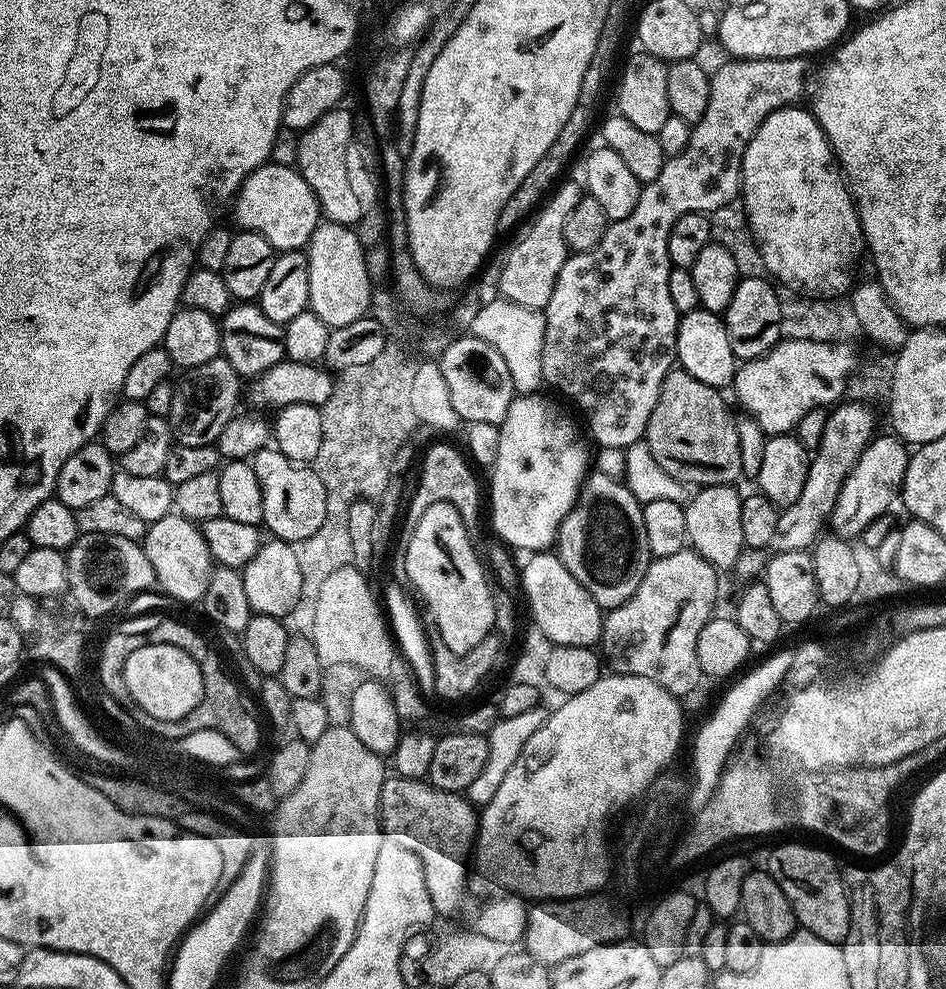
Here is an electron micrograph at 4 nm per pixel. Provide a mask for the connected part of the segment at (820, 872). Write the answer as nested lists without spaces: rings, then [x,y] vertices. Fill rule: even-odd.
[[[780,844],[768,856],[766,870],[782,886],[790,902],[796,923],[803,931],[831,944],[840,944],[848,936],[852,919],[850,892],[845,877],[840,877],[836,860],[812,844]]]

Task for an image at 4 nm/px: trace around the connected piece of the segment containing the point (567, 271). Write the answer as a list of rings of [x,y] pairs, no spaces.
[[[802,56],[794,58],[762,58],[761,60],[741,60],[739,58],[725,59],[725,64],[720,64],[711,73],[710,82],[710,102],[706,102],[706,114],[696,124],[692,125],[690,142],[676,156],[669,156],[664,161],[662,171],[658,178],[654,178],[648,184],[643,185],[638,198],[638,206],[634,206],[631,214],[626,214],[626,218],[611,221],[602,234],[602,242],[594,246],[594,250],[589,252],[574,252],[565,260],[562,270],[558,274],[558,282],[554,286],[554,294],[550,294],[550,302],[542,309],[544,321],[546,322],[546,338],[544,339],[544,349],[542,350],[542,370],[544,371],[543,383],[553,384],[564,396],[569,396],[578,407],[584,411],[584,416],[588,419],[588,428],[592,431],[591,439],[600,443],[601,449],[619,448],[628,449],[632,444],[641,443],[644,440],[644,432],[648,429],[650,414],[658,402],[658,394],[662,390],[662,382],[666,374],[671,372],[676,360],[676,335],[680,325],[681,313],[676,311],[674,301],[670,298],[670,274],[673,270],[673,262],[668,253],[668,243],[670,242],[670,230],[674,230],[674,222],[682,218],[682,214],[691,212],[702,212],[710,214],[715,208],[721,208],[733,203],[741,195],[740,175],[742,174],[742,162],[746,154],[746,146],[752,140],[752,135],[758,130],[760,123],[766,119],[771,112],[777,112],[779,108],[796,106],[801,103],[804,96],[804,79],[808,76],[809,61]]]

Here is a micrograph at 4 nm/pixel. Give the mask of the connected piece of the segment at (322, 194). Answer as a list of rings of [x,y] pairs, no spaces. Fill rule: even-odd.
[[[337,107],[328,112],[314,126],[300,133],[298,158],[295,167],[306,178],[306,186],[314,190],[320,203],[320,211],[325,221],[333,224],[356,226],[363,218],[361,203],[358,202],[354,190],[350,187],[349,175],[346,170],[346,148],[352,141],[354,117],[344,109]]]

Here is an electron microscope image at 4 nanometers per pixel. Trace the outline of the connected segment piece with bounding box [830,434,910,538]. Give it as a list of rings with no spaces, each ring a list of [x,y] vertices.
[[[895,434],[887,435],[877,435],[872,443],[868,445],[868,448],[862,450],[858,462],[854,462],[854,466],[848,471],[848,477],[842,482],[836,494],[836,501],[833,502],[830,515],[830,528],[832,526],[831,531],[835,535],[845,538],[859,537],[864,532],[866,526],[870,522],[874,522],[874,518],[885,515],[889,511],[888,507],[894,502],[897,503],[900,487],[904,484],[904,475],[906,474],[910,452],[904,441],[899,440]]]

